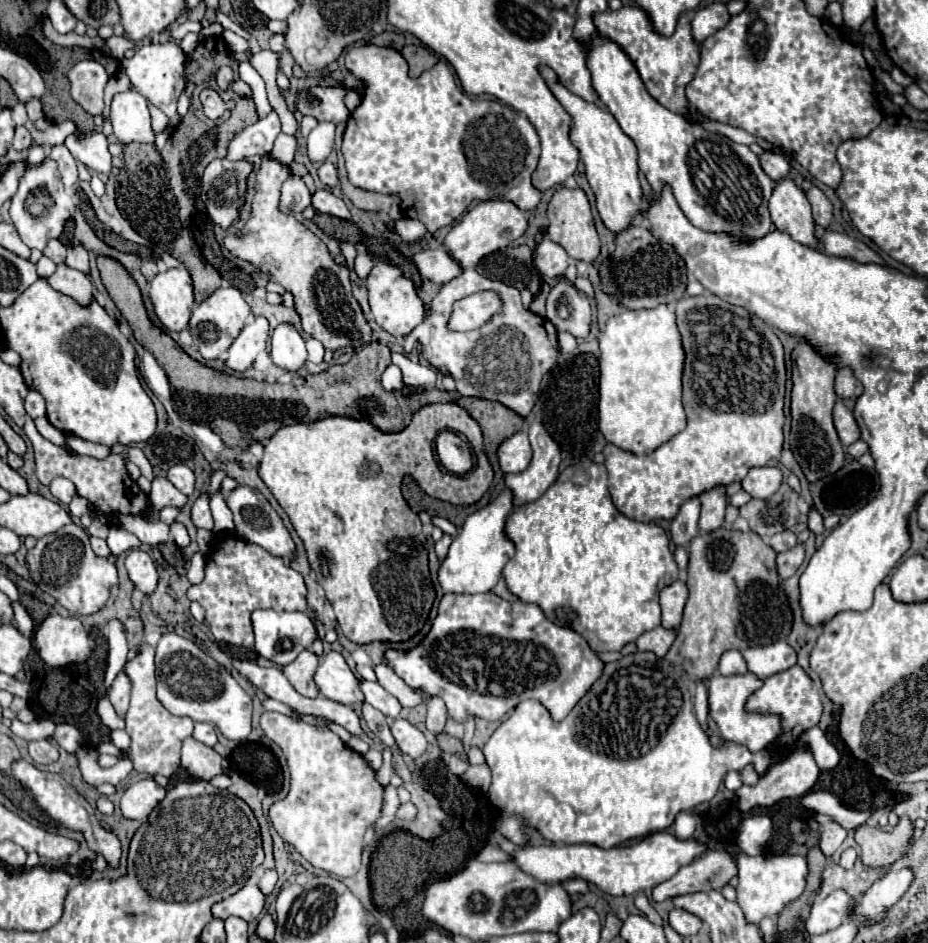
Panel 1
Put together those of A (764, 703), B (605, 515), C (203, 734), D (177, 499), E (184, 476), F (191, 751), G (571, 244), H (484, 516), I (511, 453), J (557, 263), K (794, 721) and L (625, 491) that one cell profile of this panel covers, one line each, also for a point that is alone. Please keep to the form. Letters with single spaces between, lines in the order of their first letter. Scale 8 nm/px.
A K
B
C
D
E
F
G
H
I
J
L

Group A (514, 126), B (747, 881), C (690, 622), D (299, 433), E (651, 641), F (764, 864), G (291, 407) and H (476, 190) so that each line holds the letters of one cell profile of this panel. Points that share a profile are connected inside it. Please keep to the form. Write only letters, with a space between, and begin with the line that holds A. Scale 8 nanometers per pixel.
A H
B F
C
D
E
G

